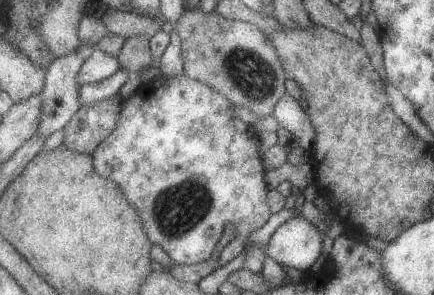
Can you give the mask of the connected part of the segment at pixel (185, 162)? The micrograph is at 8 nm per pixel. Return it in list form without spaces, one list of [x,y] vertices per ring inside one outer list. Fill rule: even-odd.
[[[161,75],[158,78],[141,84],[135,94],[125,100],[119,126],[115,128],[115,132],[111,134],[107,140],[103,140],[103,143],[92,155],[95,170],[97,170],[99,174],[103,174],[105,178],[111,178],[111,180],[119,182],[119,186],[121,186],[123,192],[127,194],[129,202],[139,210],[139,216],[143,218],[143,222],[145,222],[145,226],[147,226],[147,236],[151,238],[151,242],[163,246],[165,253],[167,253],[174,262],[184,265],[197,265],[213,260],[211,256],[215,254],[217,244],[219,244],[219,240],[223,238],[225,226],[231,224],[235,228],[235,237],[221,250],[222,255],[219,260],[222,265],[232,265],[234,259],[245,250],[245,246],[247,246],[247,242],[249,242],[249,236],[251,236],[257,228],[263,228],[263,226],[269,222],[271,216],[273,216],[271,208],[269,208],[269,204],[267,204],[270,187],[267,185],[267,171],[264,167],[263,153],[260,149],[260,133],[255,130],[253,125],[245,124],[241,118],[235,116],[233,105],[234,104],[231,104],[223,94],[219,94],[217,90],[211,88],[211,86],[207,86],[207,84],[203,84],[203,82],[199,82],[197,79],[190,78],[186,75],[177,78]]]

